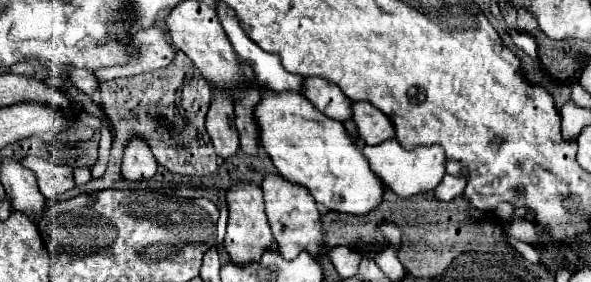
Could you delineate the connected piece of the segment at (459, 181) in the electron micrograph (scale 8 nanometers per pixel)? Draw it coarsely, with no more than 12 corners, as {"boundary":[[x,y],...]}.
{"boundary":[[446,174],[434,188],[440,202],[464,194],[466,174]]}

